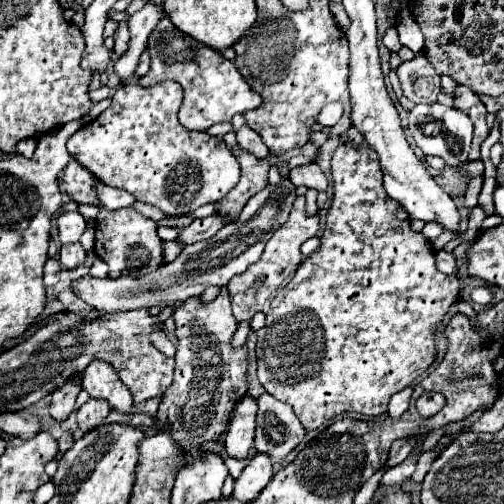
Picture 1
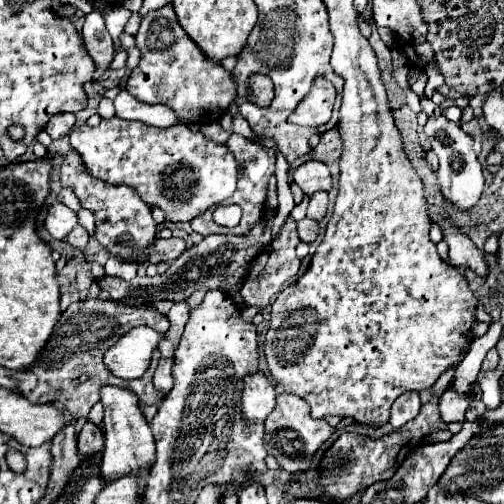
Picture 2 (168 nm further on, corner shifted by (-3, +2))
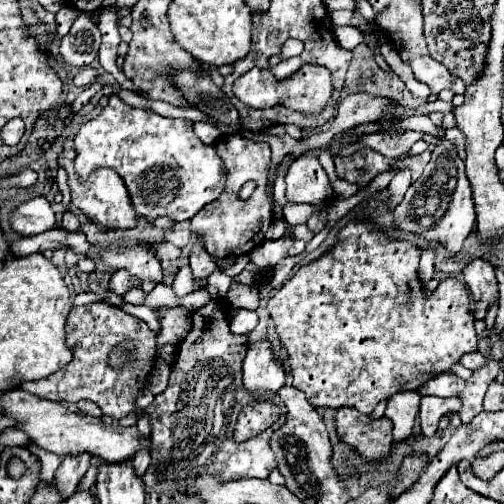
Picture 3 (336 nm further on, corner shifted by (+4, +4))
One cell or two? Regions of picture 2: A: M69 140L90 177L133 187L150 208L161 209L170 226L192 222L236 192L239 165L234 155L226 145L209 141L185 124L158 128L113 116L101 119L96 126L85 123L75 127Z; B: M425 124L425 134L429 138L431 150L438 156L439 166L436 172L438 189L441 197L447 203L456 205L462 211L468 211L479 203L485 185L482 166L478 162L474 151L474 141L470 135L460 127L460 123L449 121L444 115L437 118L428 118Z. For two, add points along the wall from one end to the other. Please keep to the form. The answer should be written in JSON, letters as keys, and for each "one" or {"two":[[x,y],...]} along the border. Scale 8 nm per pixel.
{"A":"one","B":"one"}

